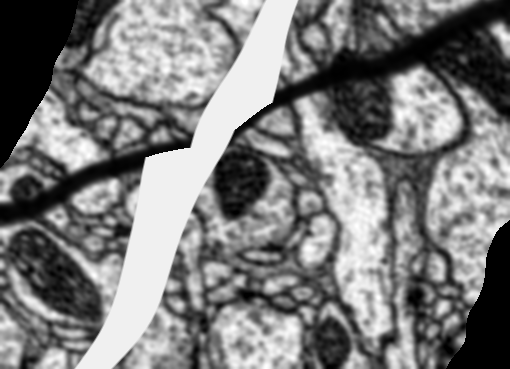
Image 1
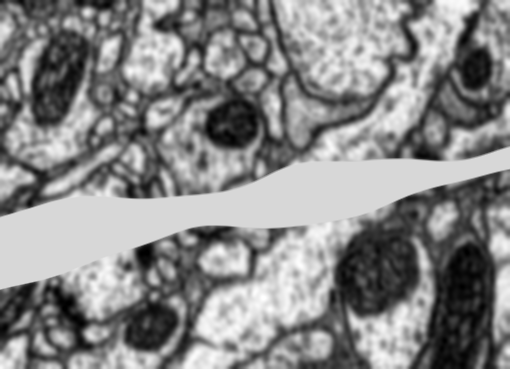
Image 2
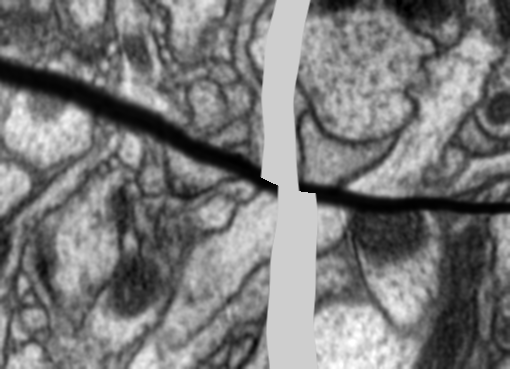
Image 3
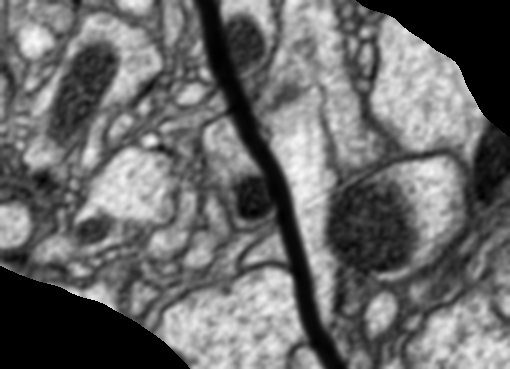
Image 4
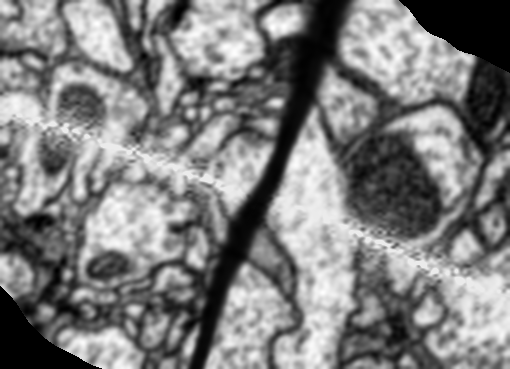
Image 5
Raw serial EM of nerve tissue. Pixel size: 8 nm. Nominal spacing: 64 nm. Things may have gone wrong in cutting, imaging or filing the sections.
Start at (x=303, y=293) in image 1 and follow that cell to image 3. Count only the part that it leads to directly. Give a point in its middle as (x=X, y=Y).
(x=142, y=225)

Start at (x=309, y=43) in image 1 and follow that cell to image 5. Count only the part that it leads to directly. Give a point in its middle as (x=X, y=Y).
(x=373, y=313)

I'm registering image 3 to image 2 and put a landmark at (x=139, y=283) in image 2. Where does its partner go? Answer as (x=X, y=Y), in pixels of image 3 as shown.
(x=116, y=243)

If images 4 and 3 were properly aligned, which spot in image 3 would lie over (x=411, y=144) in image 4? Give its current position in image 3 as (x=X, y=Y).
(x=369, y=314)

